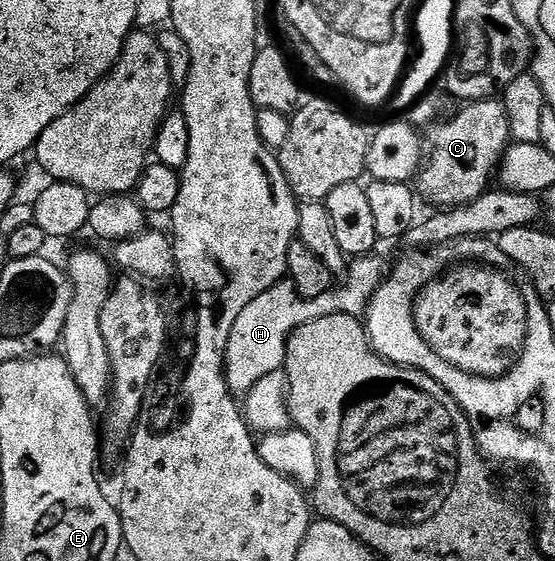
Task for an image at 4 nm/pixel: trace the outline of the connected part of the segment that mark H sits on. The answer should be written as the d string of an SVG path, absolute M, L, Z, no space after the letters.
M360 255L348 262L342 282L334 284L321 297L307 299L296 292L290 278L284 277L277 285L271 286L261 295L249 301L233 323L226 342L226 373L227 387L232 394L244 396L253 385L265 377L265 373L277 372L284 368L287 358L287 341L289 335L302 324L319 320L321 317L347 315L355 318L364 316L367 307L377 289L384 282L389 270L389 261L379 255Z

